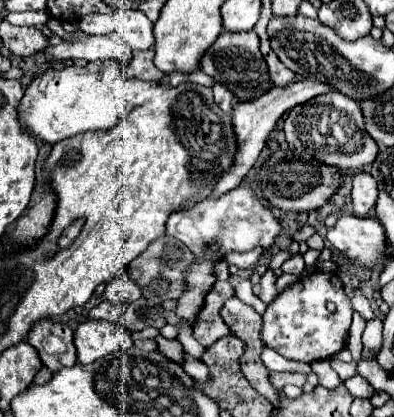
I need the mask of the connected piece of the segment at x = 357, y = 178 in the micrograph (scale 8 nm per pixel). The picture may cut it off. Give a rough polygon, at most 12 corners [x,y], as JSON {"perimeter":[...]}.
{"perimeter":[[369,173],[353,175],[351,191],[357,217],[371,213],[377,185]]}

